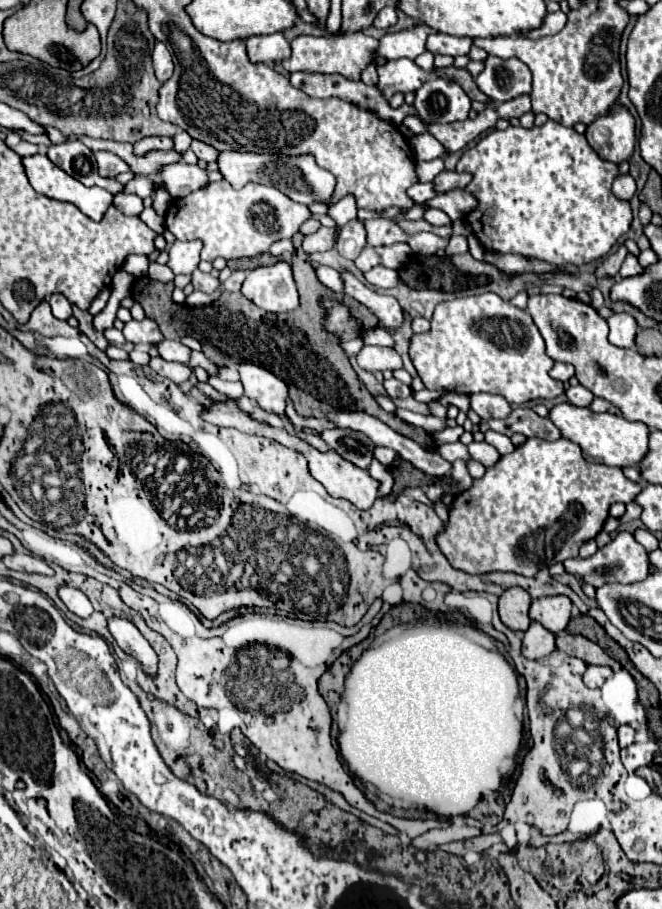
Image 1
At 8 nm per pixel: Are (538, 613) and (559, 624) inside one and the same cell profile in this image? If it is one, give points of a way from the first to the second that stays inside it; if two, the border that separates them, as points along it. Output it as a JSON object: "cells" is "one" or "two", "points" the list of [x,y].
{"cells":"one","points":[[540,608]]}

